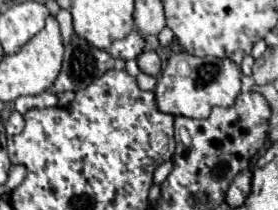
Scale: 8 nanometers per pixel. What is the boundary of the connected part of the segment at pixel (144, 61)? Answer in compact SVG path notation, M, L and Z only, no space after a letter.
M143 51L139 57L137 57L137 65L143 73L151 75L151 77L157 77L159 71L161 71L161 59L155 51Z

